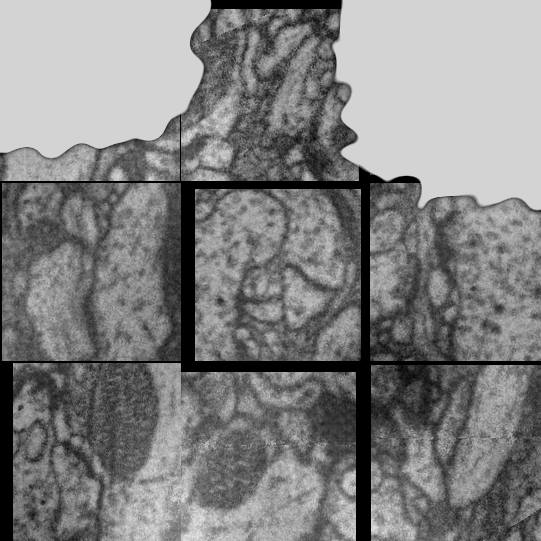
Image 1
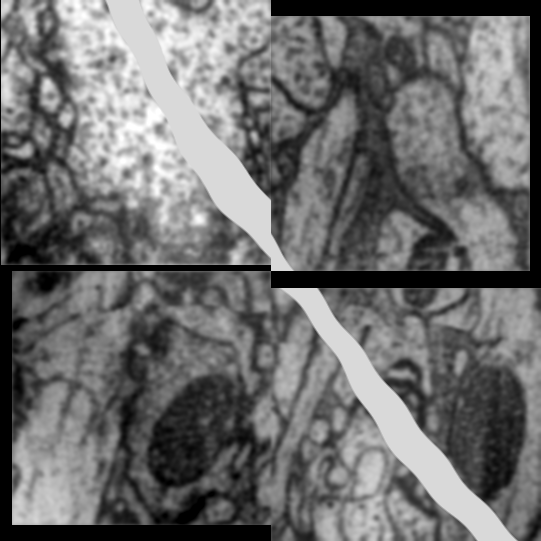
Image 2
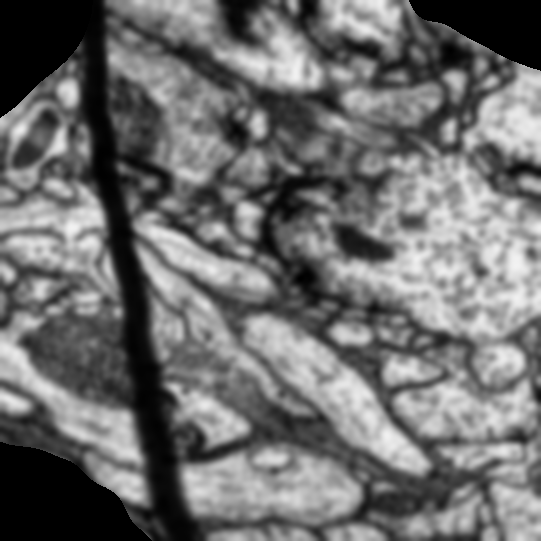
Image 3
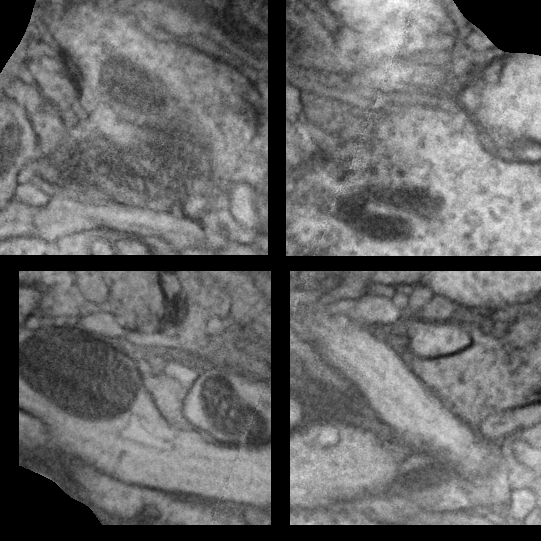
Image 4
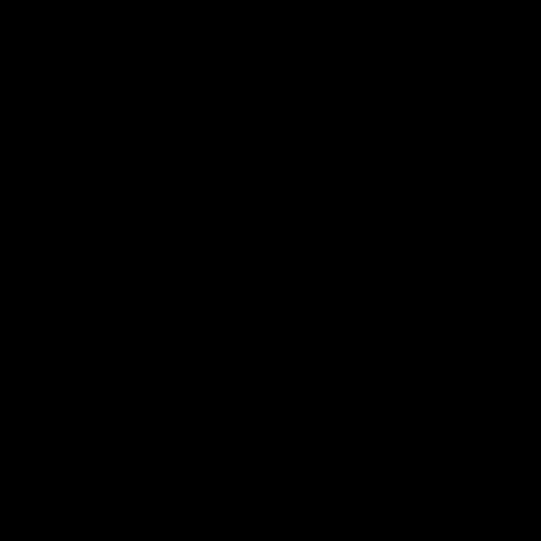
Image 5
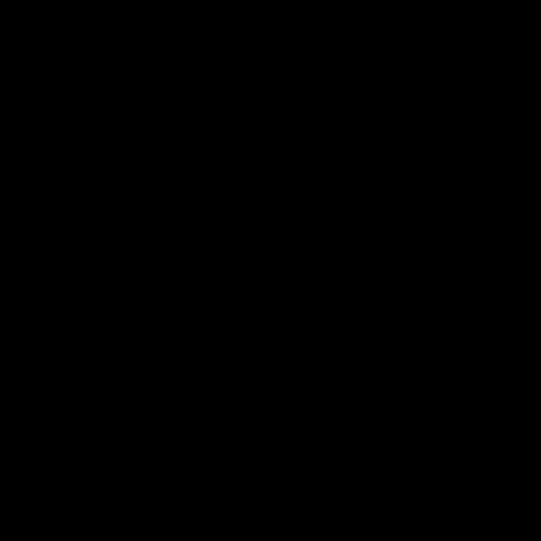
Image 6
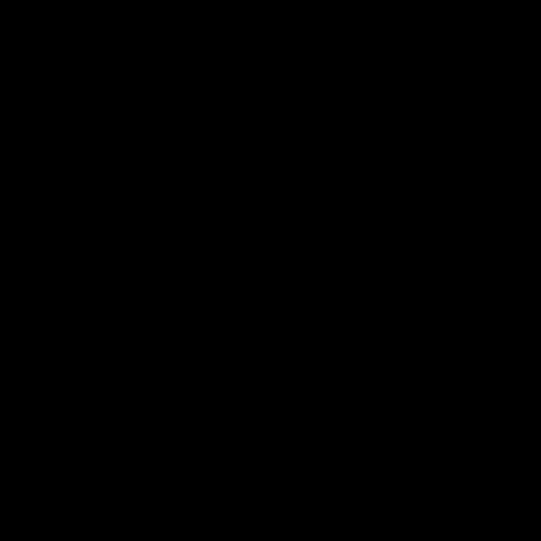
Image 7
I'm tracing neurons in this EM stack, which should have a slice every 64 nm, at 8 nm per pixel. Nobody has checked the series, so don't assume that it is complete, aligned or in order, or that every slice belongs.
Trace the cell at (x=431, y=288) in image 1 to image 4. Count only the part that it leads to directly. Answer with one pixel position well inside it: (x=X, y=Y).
(x=527, y=152)

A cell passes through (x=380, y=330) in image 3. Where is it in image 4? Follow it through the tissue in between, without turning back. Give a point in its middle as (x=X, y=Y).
(x=438, y=308)

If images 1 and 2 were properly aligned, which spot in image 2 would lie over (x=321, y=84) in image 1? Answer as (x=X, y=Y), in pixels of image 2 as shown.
(x=309, y=472)

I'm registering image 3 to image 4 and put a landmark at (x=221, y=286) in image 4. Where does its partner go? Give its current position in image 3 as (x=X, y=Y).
(x=179, y=300)

